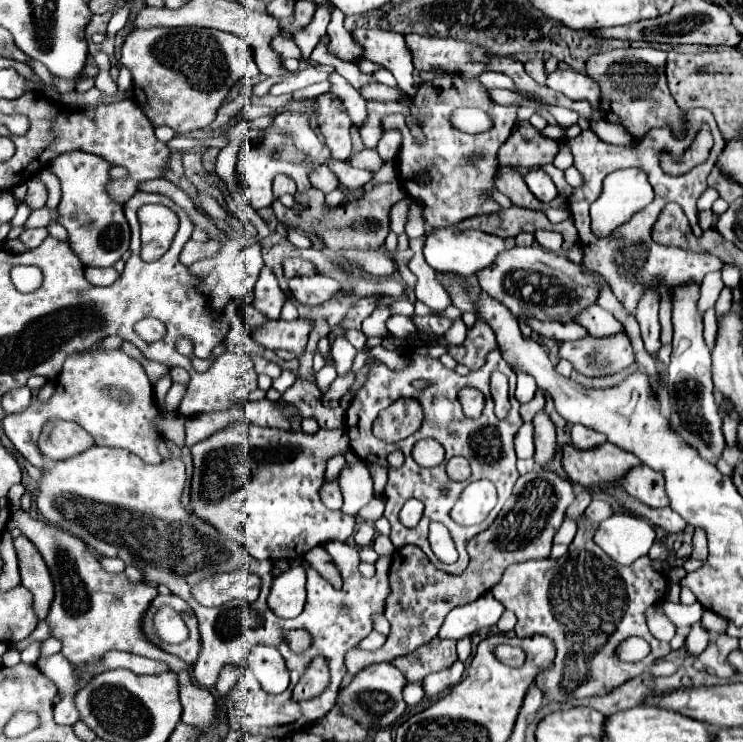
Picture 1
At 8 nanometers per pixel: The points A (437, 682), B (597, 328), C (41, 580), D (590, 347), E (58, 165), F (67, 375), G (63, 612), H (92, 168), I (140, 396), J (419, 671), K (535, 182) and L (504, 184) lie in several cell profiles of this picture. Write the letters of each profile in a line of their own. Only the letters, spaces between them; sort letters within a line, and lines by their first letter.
A
B
C
D
E H
F I
G
J
K
L

